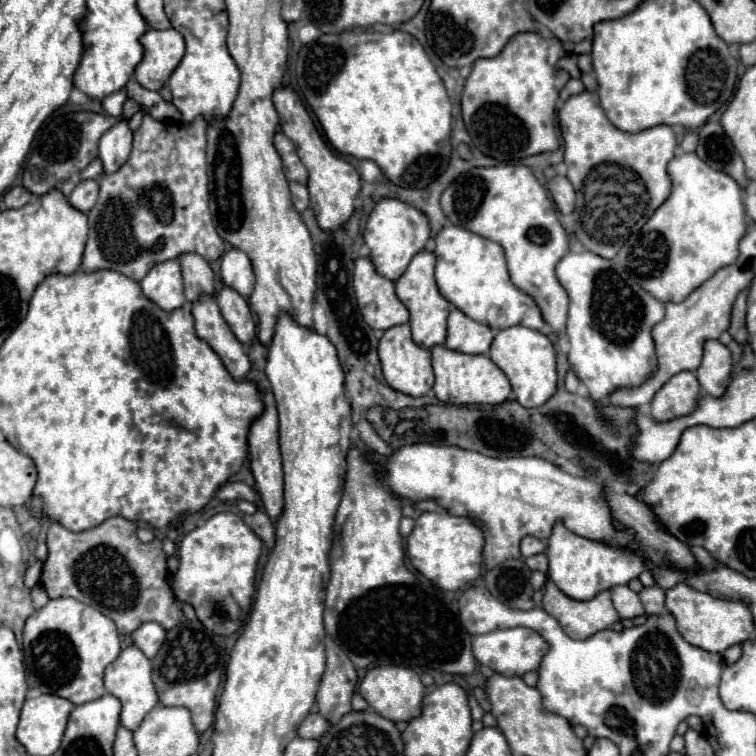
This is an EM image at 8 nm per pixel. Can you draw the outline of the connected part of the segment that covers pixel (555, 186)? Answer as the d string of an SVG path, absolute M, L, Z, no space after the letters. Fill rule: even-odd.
M556 175L556 177L548 183L548 189L550 189L552 199L554 199L554 203L558 205L560 213L568 215L568 213L574 211L574 205L576 205L576 191L572 189L572 183L568 181L568 177Z

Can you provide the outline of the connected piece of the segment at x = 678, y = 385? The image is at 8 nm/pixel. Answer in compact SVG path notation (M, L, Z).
M692 371L676 373L652 399L652 417L656 421L668 421L692 413L700 395L698 379Z

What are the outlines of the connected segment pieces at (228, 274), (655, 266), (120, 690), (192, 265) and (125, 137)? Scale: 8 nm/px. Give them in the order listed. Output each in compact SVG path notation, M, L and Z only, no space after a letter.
M230 249L224 257L222 257L222 267L220 267L220 275L224 285L236 289L240 295L248 297L254 289L254 271L252 271L252 263L248 259L246 253L242 253L240 249Z
M682 153L668 163L668 175L672 179L672 193L660 209L646 221L638 235L628 241L628 269L636 283L658 301L684 301L694 289L708 281L718 269L734 265L738 259L738 243L748 231L748 221L742 203L742 187L724 171L712 169L696 153Z
M128 645L120 657L108 665L106 673L104 673L104 685L106 691L112 693L114 697L120 699L122 703L122 713L120 713L120 723L128 729L138 729L144 721L144 717L158 705L158 693L156 693L156 685L152 681L152 663L150 659L136 647L136 645Z
M196 253L180 257L182 277L184 277L184 293L186 301L194 303L202 295L214 295L214 273L210 265Z
M120 119L100 139L98 157L104 163L104 171L112 173L112 169L124 165L130 151L132 151L132 129L128 127L128 119Z

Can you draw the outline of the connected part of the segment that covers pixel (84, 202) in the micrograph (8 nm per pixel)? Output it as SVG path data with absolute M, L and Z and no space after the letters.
M82 179L82 181L74 187L74 191L70 193L68 201L70 201L76 209L88 213L88 209L92 209L92 205L96 203L96 197L98 197L98 181L96 181L96 179Z

